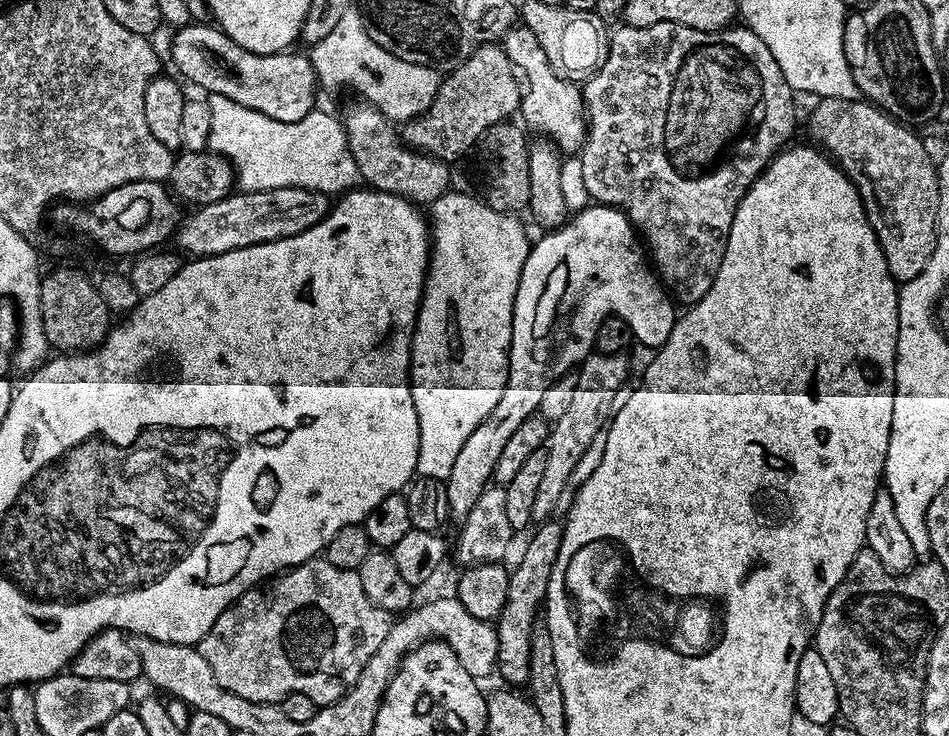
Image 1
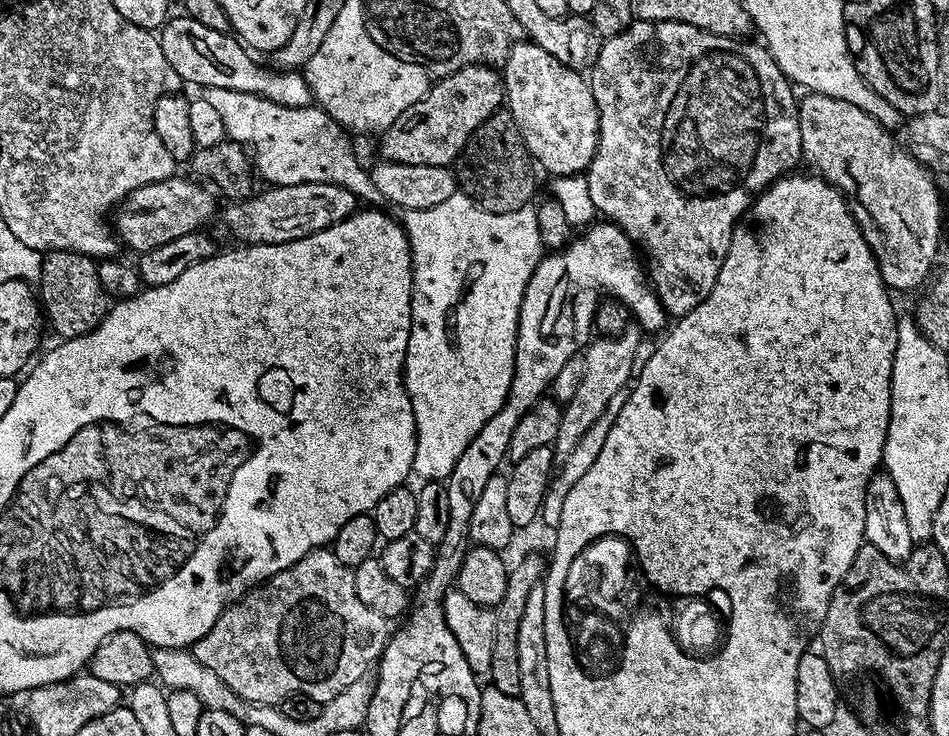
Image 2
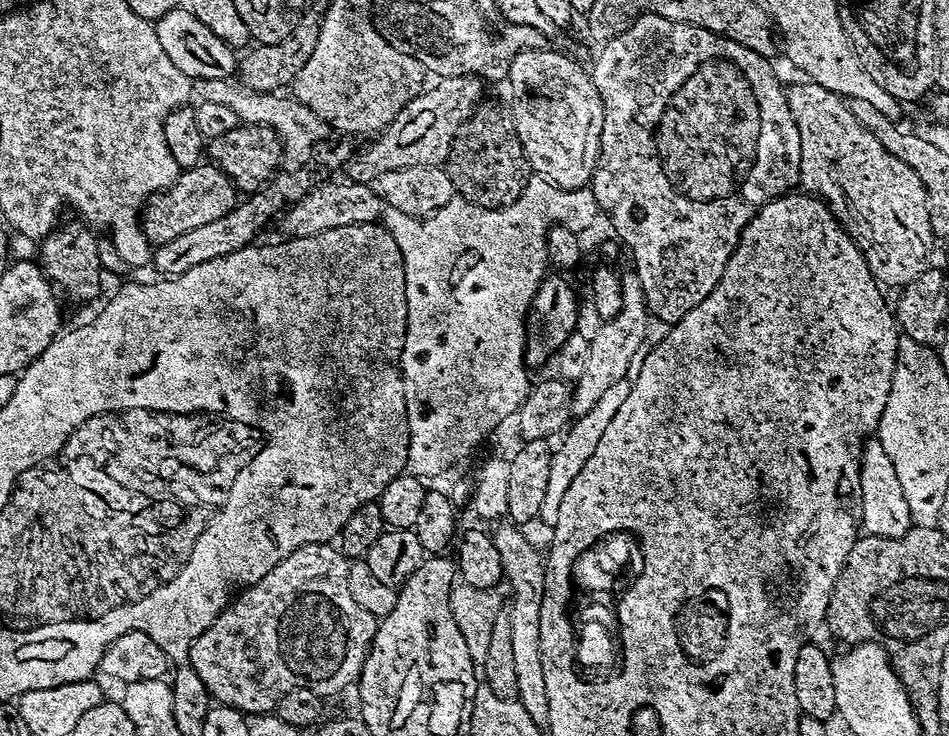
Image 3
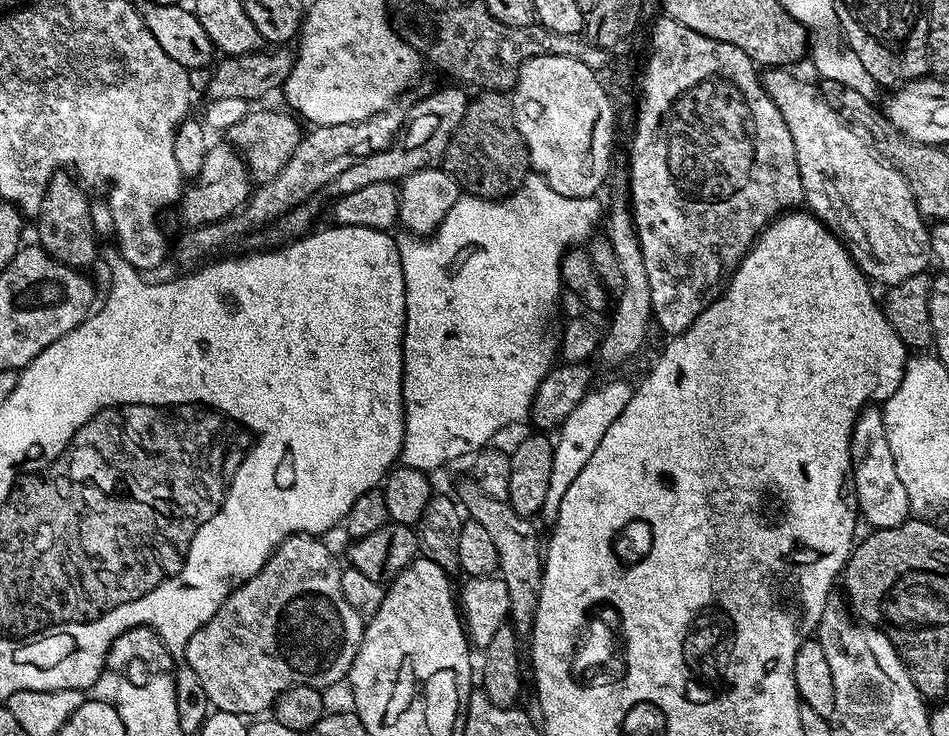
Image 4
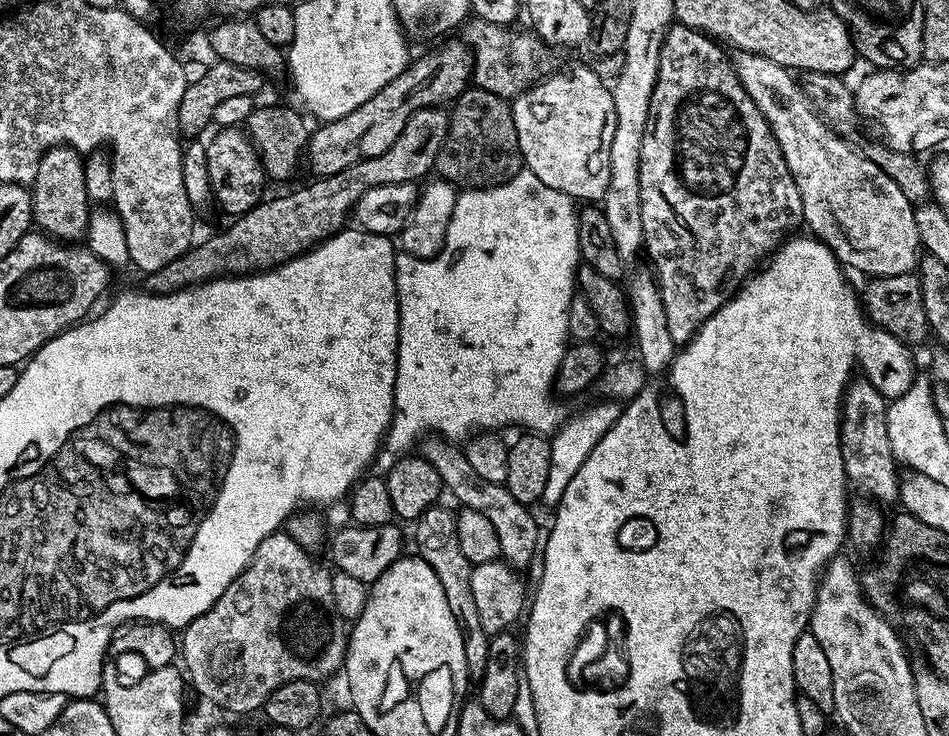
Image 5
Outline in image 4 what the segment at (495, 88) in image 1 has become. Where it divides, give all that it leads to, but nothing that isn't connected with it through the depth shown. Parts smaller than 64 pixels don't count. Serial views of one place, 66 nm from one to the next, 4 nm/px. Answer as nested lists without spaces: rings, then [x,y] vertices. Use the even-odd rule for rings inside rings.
[[[452,87],[456,88],[444,88],[441,92],[432,92],[425,100],[418,101],[412,109],[409,107],[406,119],[392,145],[386,150],[375,152],[354,162],[350,170],[338,174],[338,178],[330,185],[331,191],[343,194],[360,190],[362,186],[373,185],[376,182],[399,182],[423,168],[437,167],[444,159],[444,151],[454,130],[462,122],[470,99],[469,93],[464,93],[467,91],[463,87]]]

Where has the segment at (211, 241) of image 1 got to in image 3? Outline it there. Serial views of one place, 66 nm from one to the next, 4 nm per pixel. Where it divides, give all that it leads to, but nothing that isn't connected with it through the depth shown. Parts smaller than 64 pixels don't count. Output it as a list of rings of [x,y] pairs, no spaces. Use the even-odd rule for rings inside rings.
[[[320,182],[310,189],[306,196],[285,209],[278,218],[276,227],[285,237],[312,237],[325,233],[326,230],[338,229],[341,226],[364,225],[377,223],[383,215],[384,203],[373,185],[342,182]]]

